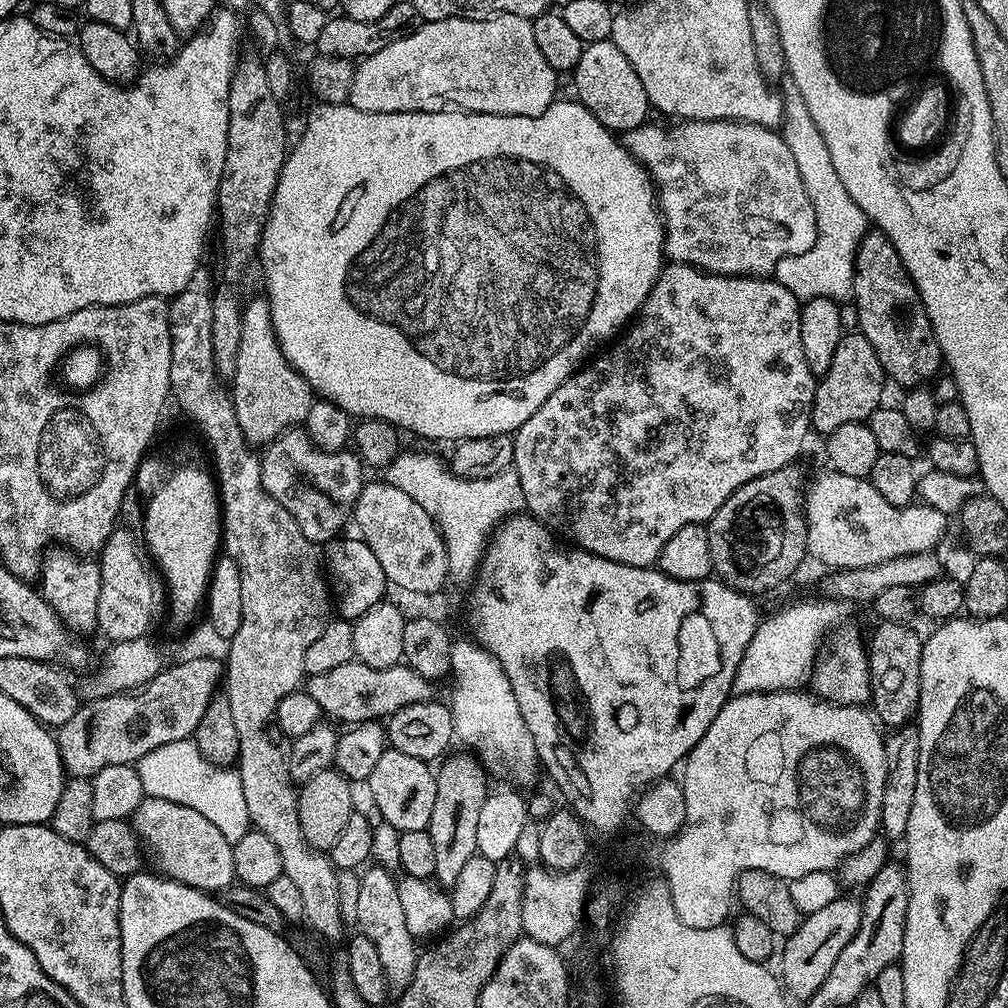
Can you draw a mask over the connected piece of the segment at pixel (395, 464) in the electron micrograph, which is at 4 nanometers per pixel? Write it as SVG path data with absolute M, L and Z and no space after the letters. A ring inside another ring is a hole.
M401 451L396 459L383 469L383 479L410 494L440 530L440 537L448 551L448 562L453 573L475 573L484 556L492 533L513 514L525 511L522 486L508 474L488 479L464 479L456 476L447 463L428 452Z

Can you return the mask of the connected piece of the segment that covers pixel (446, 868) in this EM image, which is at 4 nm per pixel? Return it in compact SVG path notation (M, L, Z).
M464 752L457 756L452 755L445 755L435 769L434 811L430 814L426 829L430 834L430 842L434 842L434 880L440 886L450 886L458 882L458 874L466 866L466 862L470 862L470 858L477 855L478 816L483 800L490 793L488 778L484 774L483 766L475 760L475 755L467 756Z

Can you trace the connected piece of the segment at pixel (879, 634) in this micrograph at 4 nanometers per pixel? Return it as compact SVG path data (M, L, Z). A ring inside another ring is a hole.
M889 620L877 623L872 640L867 641L868 665L872 675L871 711L885 729L905 727L908 720L920 710L920 675L922 674L922 650L924 640L908 629L907 623L895 624Z

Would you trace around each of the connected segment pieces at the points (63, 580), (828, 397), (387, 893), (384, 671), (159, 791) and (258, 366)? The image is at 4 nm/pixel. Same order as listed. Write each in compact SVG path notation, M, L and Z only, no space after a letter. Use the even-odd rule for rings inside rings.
M63 546L49 547L42 560L42 575L38 580L38 588L45 602L56 611L69 632L80 634L79 632L97 631L100 565L95 559Z
M858 330L845 331L838 342L838 350L834 350L834 358L830 361L830 370L819 377L812 403L812 428L827 434L838 430L838 426L847 424L863 424L876 408L881 407L884 396L886 377L882 362L878 362L878 354L874 354L874 346Z
M381 866L365 867L359 873L359 877L360 889L355 923L360 924L359 931L366 938L370 938L370 942L374 942L389 989L399 994L410 982L410 978L414 978L418 940L406 928L405 912L401 907L401 899L398 898L397 877L389 869Z
M355 658L346 662L346 666L326 670L326 674L308 676L306 680L306 691L314 702L318 702L321 713L325 717L333 716L328 717L333 721L341 720L344 726L383 721L402 710L402 706L433 699L432 688L433 681L416 673L404 662L389 668L375 668Z
M195 739L166 742L166 746L150 750L150 754L136 761L134 767L142 778L145 796L166 798L190 806L190 810L198 810L198 814L204 815L225 836L226 842L236 844L238 838L250 831L239 771L232 766L217 766L205 760Z
M263 295L256 296L249 304L247 301L243 305L240 321L242 322L242 342L238 342L236 369L230 377L232 405L234 414L238 418L238 424L242 426L242 434L248 439L248 443L253 446L267 446L288 429L305 423L314 401L314 393L311 386L302 378L302 374L298 370L294 370L294 366L290 366L290 362L282 354L270 318L270 306Z

